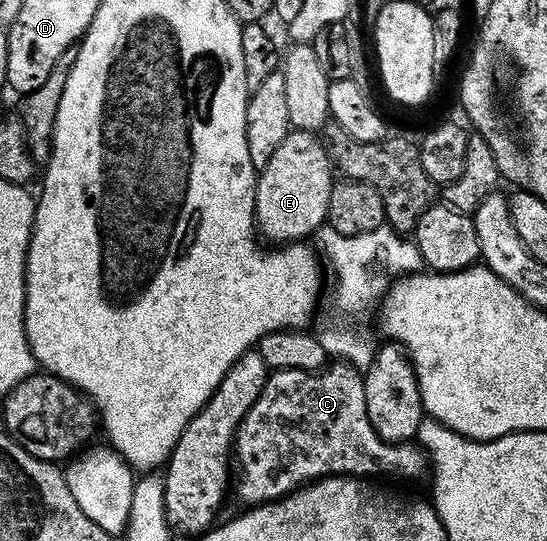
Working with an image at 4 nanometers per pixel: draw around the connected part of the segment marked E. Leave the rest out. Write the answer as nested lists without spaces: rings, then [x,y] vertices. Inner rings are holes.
[[[293,129],[257,174],[253,219],[258,234],[269,243],[301,243],[309,239],[320,225],[326,224],[334,184],[335,170],[324,140],[306,129]]]

